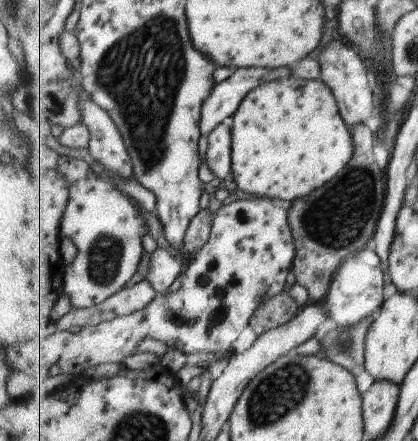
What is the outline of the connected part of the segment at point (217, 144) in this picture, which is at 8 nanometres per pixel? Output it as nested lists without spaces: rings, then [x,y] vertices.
[[[219,124],[208,137],[208,163],[219,178],[232,172],[232,146],[232,127],[227,124]]]

